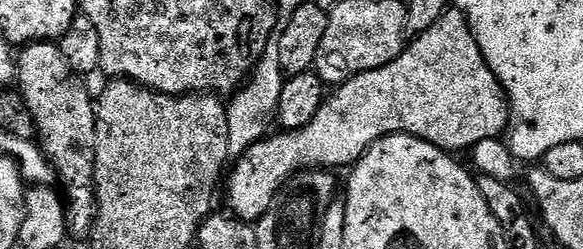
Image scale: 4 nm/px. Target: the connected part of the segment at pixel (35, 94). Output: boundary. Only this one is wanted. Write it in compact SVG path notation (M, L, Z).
M29 42L22 48L25 49L19 52L20 91L24 93L25 104L37 123L37 135L45 154L55 163L56 169L61 170L61 176L65 179L65 188L69 191L67 208L71 213L72 227L85 228L88 224L90 227L96 221L99 209L98 185L95 178L93 180L99 151L99 112L95 107L94 97L93 100L89 97L89 88L81 81L84 79L78 75L56 43Z

